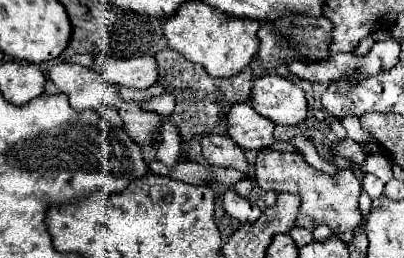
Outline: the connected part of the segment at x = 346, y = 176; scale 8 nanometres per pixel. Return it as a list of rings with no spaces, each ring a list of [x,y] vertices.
[[[264,150],[258,153],[256,159],[256,183],[264,191],[286,191],[300,195],[302,205],[298,211],[298,221],[296,225],[314,229],[316,225],[328,225],[334,233],[344,233],[344,231],[354,231],[360,221],[360,209],[358,209],[358,197],[362,193],[362,185],[356,179],[354,171],[350,169],[338,169],[334,175],[326,175],[322,171],[316,171],[305,161],[303,155],[292,152],[279,152],[274,150]]]

